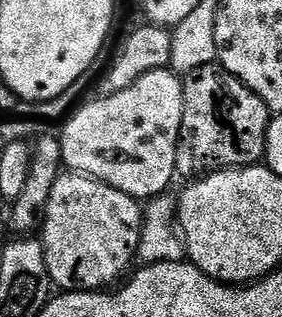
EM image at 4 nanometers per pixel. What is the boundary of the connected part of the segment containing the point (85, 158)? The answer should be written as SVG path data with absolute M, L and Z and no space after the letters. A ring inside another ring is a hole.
M161 68L144 74L144 78L136 78L136 82L132 82L128 90L120 90L120 94L98 96L79 103L61 125L63 165L69 171L91 176L139 202L149 202L155 196L163 195L169 189L166 187L176 180L176 146L184 118L182 82L179 73Z

